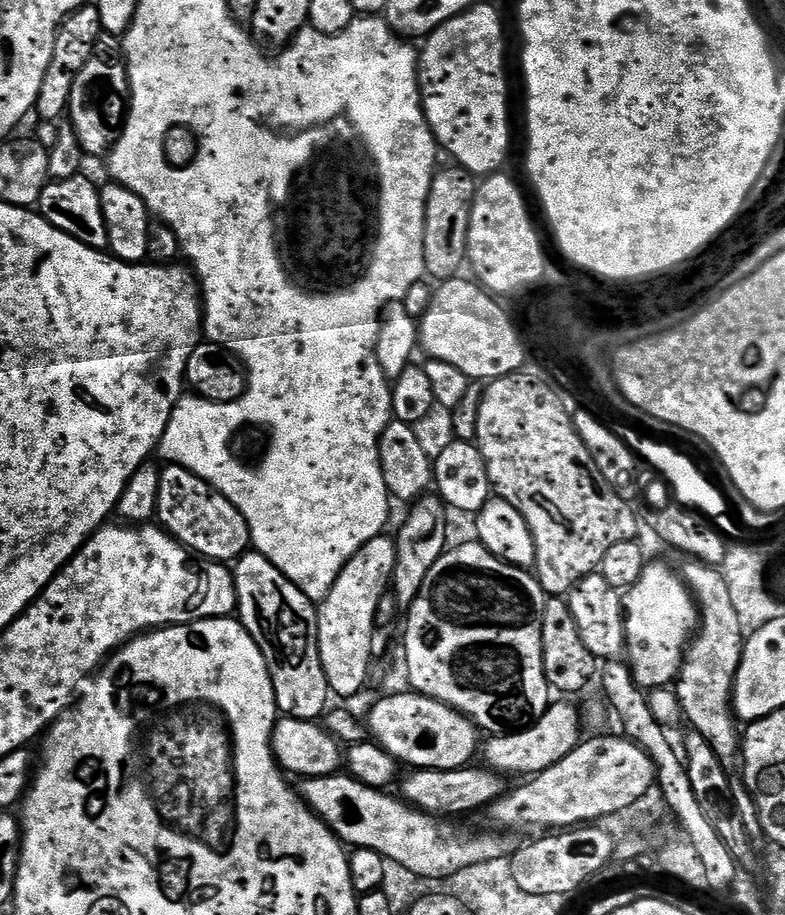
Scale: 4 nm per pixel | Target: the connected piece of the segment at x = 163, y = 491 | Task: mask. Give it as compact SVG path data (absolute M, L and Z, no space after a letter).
M168 464L160 469L156 516L164 531L184 545L189 553L206 560L235 562L249 551L252 543L248 523L240 511L221 492L177 464Z

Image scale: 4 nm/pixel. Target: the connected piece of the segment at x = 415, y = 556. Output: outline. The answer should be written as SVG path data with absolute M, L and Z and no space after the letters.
M425 494L408 509L408 517L400 524L400 533L395 533L396 565L390 585L391 595L396 597L396 607L407 610L418 598L422 590L422 582L426 582L426 574L434 570L434 562L449 547L448 515L449 509L436 494Z

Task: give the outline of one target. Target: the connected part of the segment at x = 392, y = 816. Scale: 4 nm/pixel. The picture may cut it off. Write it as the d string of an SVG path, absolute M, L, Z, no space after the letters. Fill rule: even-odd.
M347 774L310 776L301 784L304 785L299 785L298 791L304 803L345 845L374 850L385 860L398 862L419 876L440 880L466 866L478 866L478 862L509 855L507 835L495 831L475 832L463 828L460 822L430 816L403 799L395 800L387 791L366 786Z

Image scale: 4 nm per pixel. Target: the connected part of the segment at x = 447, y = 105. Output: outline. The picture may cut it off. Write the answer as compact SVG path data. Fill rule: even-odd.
M478 2L428 33L418 52L418 83L424 117L436 135L436 143L453 156L459 167L477 178L499 173L512 148L508 125L508 68L504 65L504 20L492 4Z

